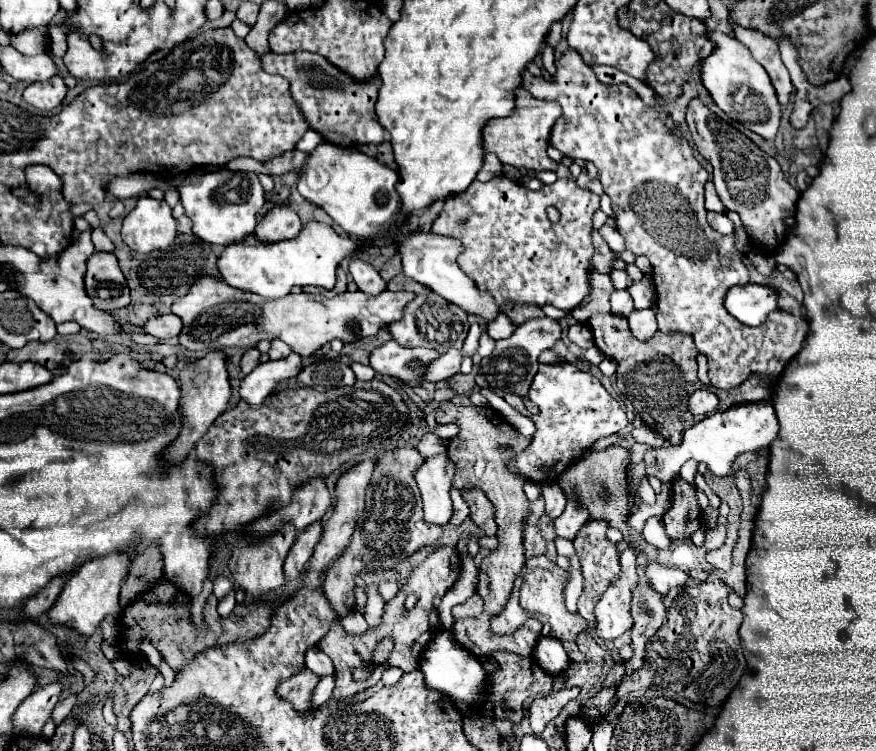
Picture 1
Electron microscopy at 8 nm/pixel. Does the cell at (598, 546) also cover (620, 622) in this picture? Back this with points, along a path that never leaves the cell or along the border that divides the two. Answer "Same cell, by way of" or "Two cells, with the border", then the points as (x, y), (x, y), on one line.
Two cells, with the border (595, 623), (594, 608), (597, 601), (604, 595), (608, 586), (620, 575), (619, 557), (621, 552)

